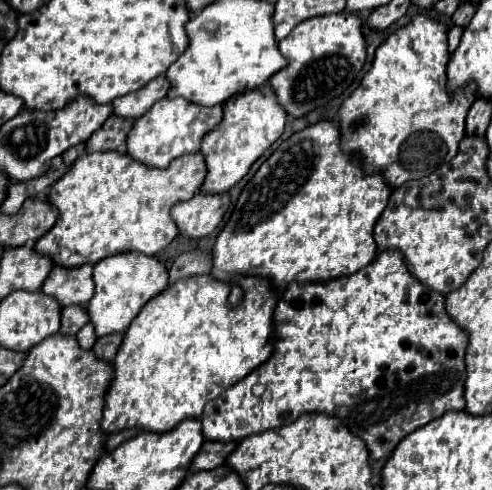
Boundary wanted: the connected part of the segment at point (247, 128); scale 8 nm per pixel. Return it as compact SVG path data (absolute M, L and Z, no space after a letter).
M268 84L266 90L256 88L226 100L222 122L202 138L200 152L206 158L208 174L200 192L222 194L228 188L232 188L248 172L248 168L260 158L260 154L280 138L280 134L284 132L284 124L286 124L286 112L276 102L274 92L270 90Z

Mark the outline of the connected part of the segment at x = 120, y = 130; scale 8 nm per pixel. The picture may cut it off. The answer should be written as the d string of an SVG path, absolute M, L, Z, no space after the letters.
M110 116L100 130L96 130L86 140L86 152L108 152L108 150L122 150L126 142L126 132L130 132L132 120L118 120Z

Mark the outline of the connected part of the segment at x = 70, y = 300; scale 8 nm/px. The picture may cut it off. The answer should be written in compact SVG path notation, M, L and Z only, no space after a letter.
M54 266L40 290L42 294L52 296L62 308L72 304L84 306L86 300L90 300L90 296L94 294L92 266L82 266L76 270Z

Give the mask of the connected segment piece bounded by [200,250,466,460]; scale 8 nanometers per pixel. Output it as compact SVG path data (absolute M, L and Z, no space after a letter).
M382 252L378 254L378 258L374 262L370 262L366 268L362 268L356 274L350 276L342 276L342 278L334 278L328 282L318 282L318 284L290 284L278 298L276 310L274 310L274 352L272 356L260 364L256 370L252 370L244 380L240 380L238 384L230 386L226 392L222 392L222 396L218 396L218 400L210 400L210 404L206 404L204 412L202 412L202 436L206 440L220 440L220 442L240 442L242 438L248 438L252 434L260 434L278 426L286 426L292 424L298 416L302 414L312 414L312 412L320 412L320 414L328 414L328 416L336 416L354 436L362 438L366 442L368 454L372 460L378 458L386 458L390 456L390 452L396 448L396 444L410 432L414 432L416 428L428 424L430 420L436 420L440 416L444 416L450 410L462 410L464 408L464 400L462 400L462 392L464 392L464 378L466 378L466 366L464 366L464 350L466 350L466 332L462 332L446 314L444 310L444 296L438 292L430 292L426 286L420 286L418 280L414 280L406 268L406 264L402 264L402 254L400 252Z

